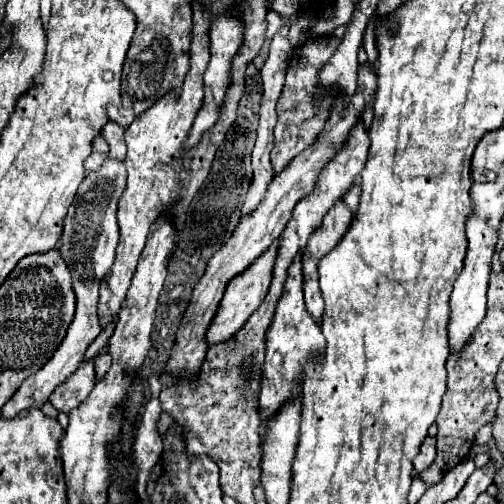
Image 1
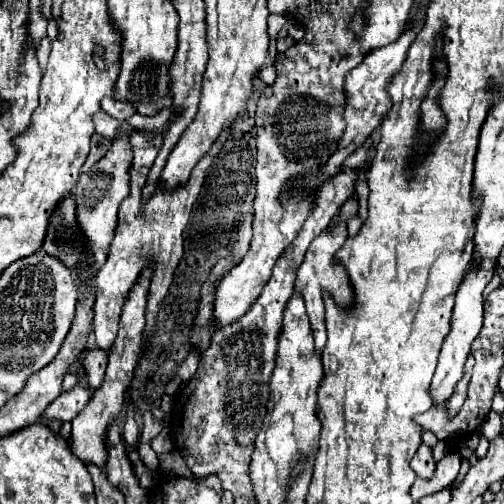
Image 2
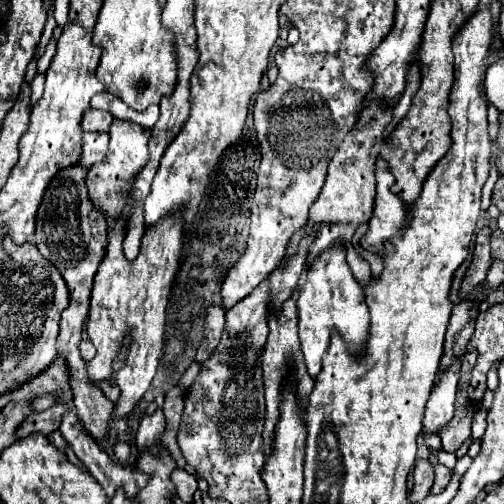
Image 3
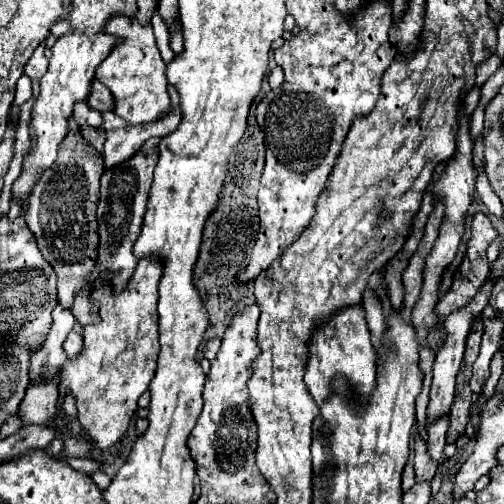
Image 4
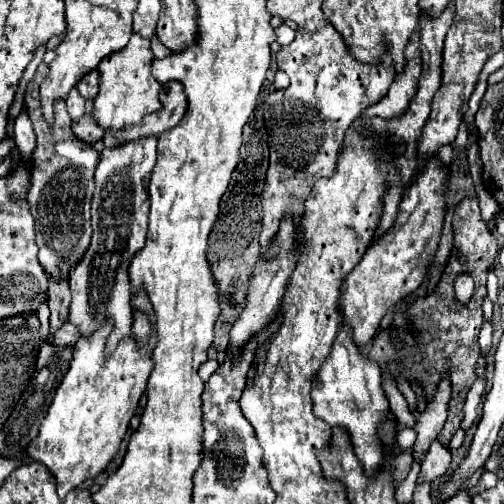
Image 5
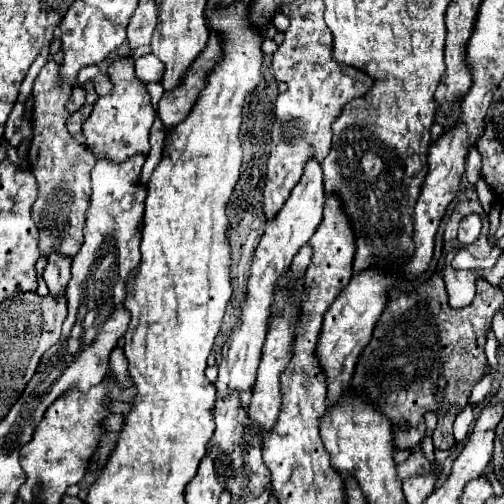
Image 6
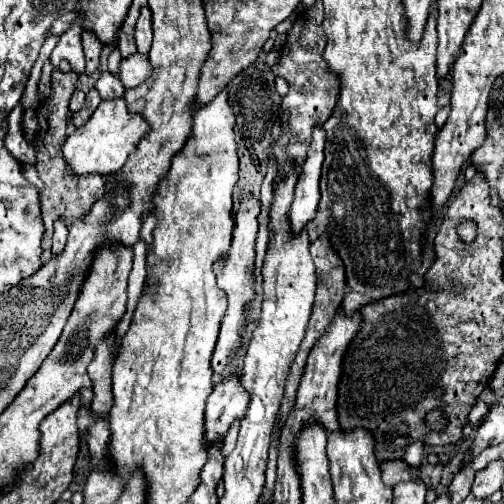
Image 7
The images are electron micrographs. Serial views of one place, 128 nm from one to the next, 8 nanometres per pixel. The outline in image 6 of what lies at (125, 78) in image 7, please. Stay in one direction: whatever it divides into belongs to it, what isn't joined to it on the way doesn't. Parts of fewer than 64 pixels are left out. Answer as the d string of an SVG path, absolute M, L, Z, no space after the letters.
M146 54L136 60L134 64L136 78L142 82L158 82L164 72L164 64L160 60L154 60L154 54Z

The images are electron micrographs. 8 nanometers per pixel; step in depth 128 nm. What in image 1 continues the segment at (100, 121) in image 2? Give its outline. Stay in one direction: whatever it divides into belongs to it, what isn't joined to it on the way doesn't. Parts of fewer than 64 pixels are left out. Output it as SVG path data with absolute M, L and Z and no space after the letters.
M108 120L104 124L104 130L102 130L102 136L108 140L110 144L110 158L116 158L116 160L124 160L126 156L126 148L124 148L124 128L112 120Z

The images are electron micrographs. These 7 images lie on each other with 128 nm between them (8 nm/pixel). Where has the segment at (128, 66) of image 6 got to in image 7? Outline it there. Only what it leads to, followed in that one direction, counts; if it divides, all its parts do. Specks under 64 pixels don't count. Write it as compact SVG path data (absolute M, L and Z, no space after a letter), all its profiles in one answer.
M124 100L102 102L94 110L92 118L84 126L76 128L62 144L62 154L66 160L68 174L70 176L88 176L88 174L108 176L112 172L118 172L124 166L128 154L136 150L136 144L148 134L148 130L150 128L140 114L136 116L128 114Z

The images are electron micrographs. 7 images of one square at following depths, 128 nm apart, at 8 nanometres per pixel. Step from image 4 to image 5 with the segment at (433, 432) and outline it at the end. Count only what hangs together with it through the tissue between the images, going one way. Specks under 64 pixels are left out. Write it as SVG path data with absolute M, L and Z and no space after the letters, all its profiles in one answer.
M432 442L420 468L418 484L434 482L436 478L442 478L448 468L450 468L450 450L444 448L440 442Z

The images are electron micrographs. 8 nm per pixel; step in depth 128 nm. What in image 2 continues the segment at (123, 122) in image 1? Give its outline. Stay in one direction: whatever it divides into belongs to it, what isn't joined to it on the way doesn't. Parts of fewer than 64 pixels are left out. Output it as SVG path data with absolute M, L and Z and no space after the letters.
M104 98L104 100L102 100L102 110L104 110L106 114L110 114L112 118L120 120L120 122L124 122L124 120L128 120L132 114L136 114L136 108L134 108L132 104L120 102L120 100L114 100L114 98Z

